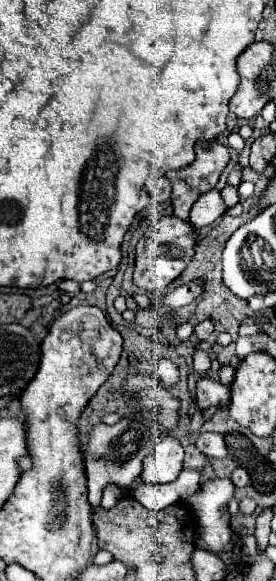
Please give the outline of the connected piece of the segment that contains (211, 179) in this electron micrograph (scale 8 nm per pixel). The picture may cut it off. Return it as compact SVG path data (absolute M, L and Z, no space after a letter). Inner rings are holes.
M197 141L195 155L197 157L191 165L165 173L173 185L173 213L181 219L189 217L189 209L199 195L217 185L219 175L229 163L229 149L219 141Z

